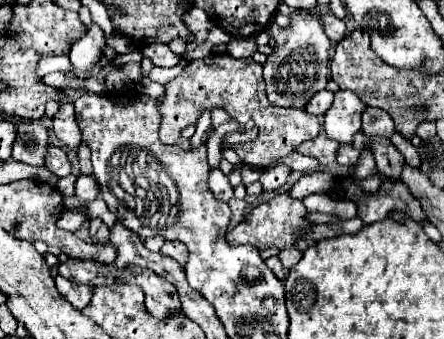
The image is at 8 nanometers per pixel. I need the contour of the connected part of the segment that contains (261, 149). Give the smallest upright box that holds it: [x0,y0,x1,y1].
[159,53,319,169]

